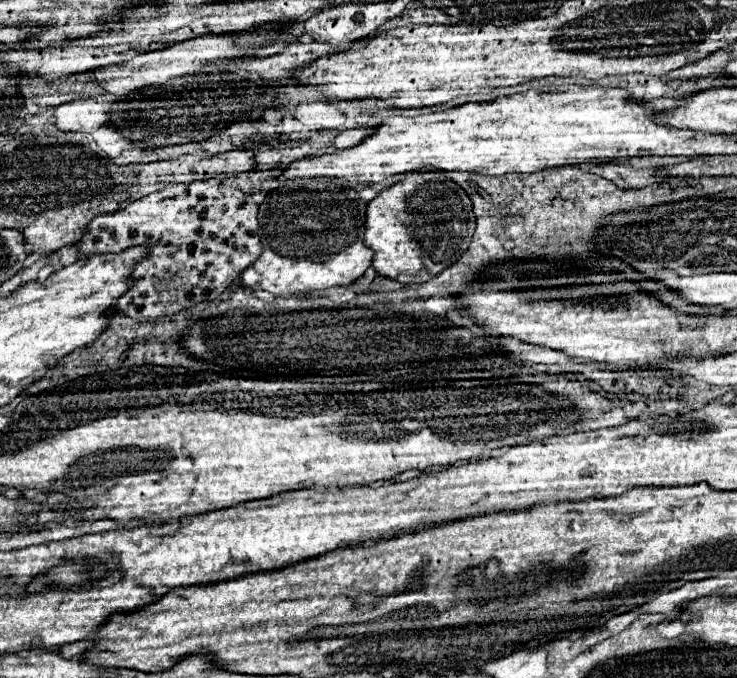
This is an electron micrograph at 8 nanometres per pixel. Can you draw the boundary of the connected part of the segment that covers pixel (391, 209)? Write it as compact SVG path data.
M410 172L402 182L384 188L366 208L364 244L374 252L372 266L378 274L402 284L428 282L450 264L454 264L470 244L476 220L468 194L442 172Z

